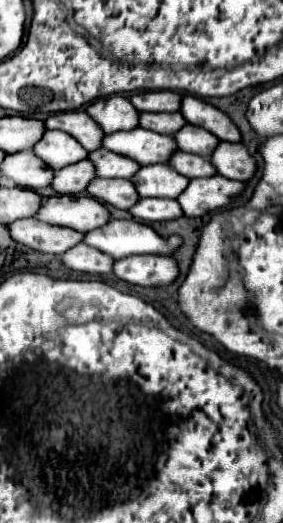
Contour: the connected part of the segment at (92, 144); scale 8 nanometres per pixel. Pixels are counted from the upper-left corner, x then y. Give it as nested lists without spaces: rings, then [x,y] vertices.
[[[69,111],[69,113],[51,115],[45,121],[45,125],[47,129],[59,129],[73,135],[89,153],[97,151],[105,137],[99,123],[95,123],[85,111]]]

